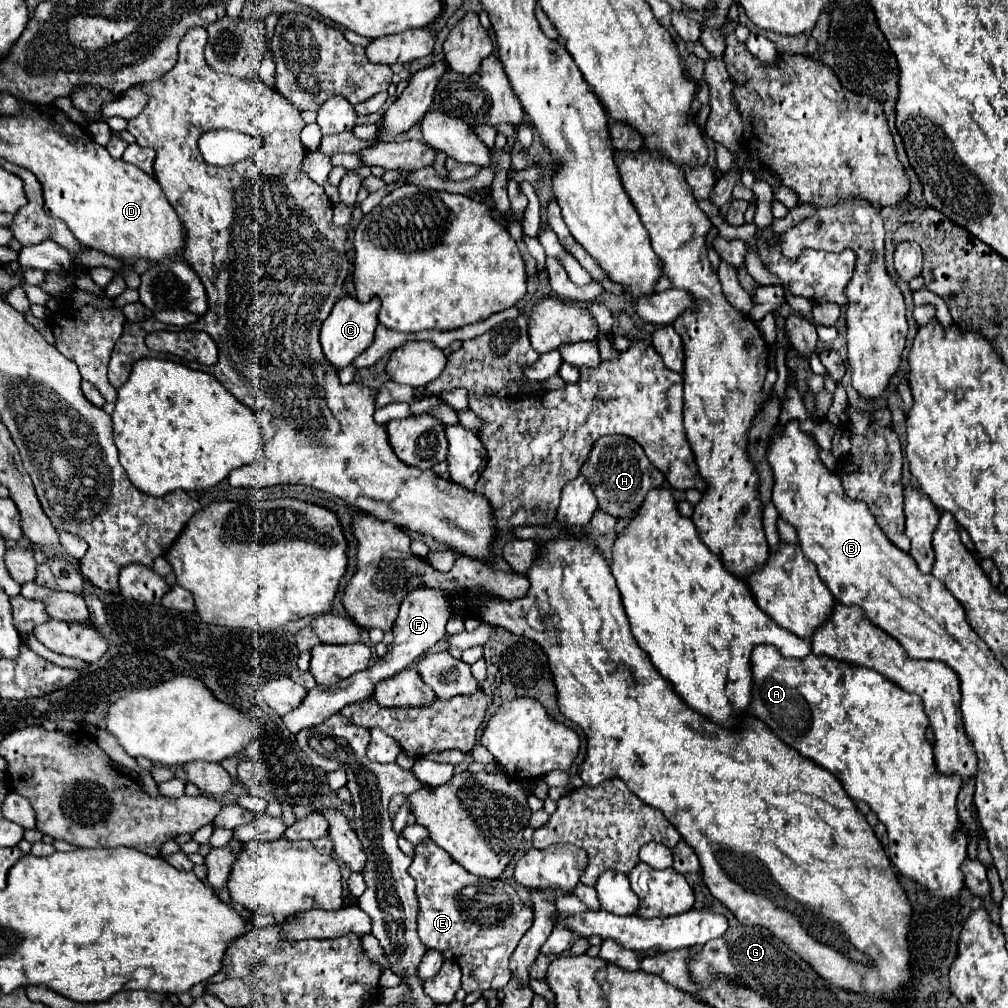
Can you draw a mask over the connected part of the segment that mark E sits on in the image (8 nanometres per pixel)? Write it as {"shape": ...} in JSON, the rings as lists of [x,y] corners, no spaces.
{"shape":[[[432,840],[420,842],[416,846],[414,862],[410,866],[410,876],[416,880],[416,896],[420,902],[420,916],[418,916],[418,936],[426,948],[434,950],[450,950],[462,968],[462,988],[470,992],[484,992],[484,990],[502,990],[510,980],[508,960],[518,946],[518,940],[530,928],[532,912],[530,908],[518,898],[516,890],[510,882],[504,880],[486,880],[478,876],[470,876],[456,864],[442,848],[438,848]]]}

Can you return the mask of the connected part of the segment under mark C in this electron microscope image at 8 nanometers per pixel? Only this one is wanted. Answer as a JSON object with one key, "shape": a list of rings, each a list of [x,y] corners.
{"shape":[[[344,296],[336,302],[334,310],[330,312],[330,316],[326,318],[326,322],[322,324],[322,330],[320,330],[322,352],[336,370],[346,368],[358,354],[362,354],[374,342],[374,330],[378,326],[378,308],[380,308],[378,298],[370,300],[368,304],[360,304],[352,296]]]}

